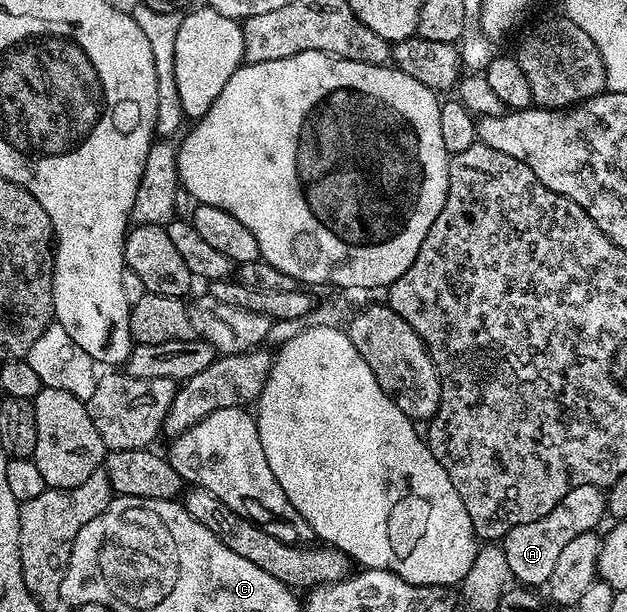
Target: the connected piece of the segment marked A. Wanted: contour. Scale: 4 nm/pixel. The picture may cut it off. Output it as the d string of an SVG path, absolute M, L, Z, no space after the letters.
M586 484L569 490L569 494L565 494L565 498L561 498L561 502L557 502L557 506L549 510L549 514L545 514L545 518L513 526L513 530L509 530L503 537L501 545L514 579L523 586L546 585L549 574L553 574L561 550L565 550L566 544L573 542L577 534L595 532L599 519L605 516L606 512L607 498L604 489Z

